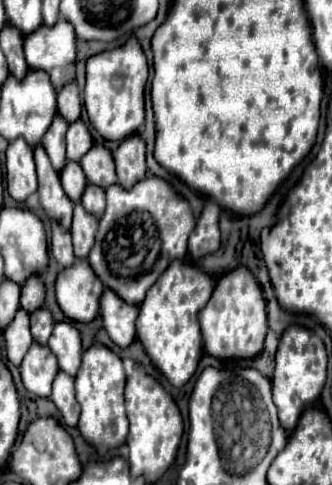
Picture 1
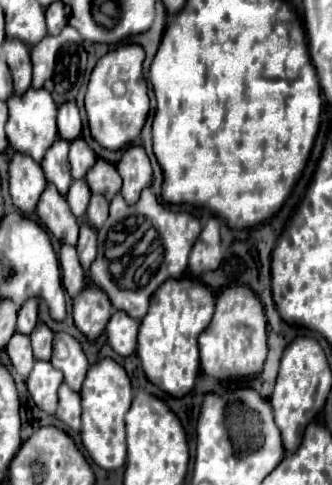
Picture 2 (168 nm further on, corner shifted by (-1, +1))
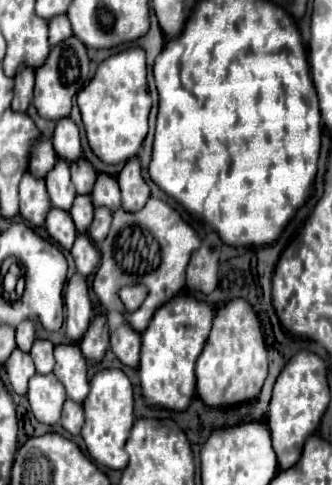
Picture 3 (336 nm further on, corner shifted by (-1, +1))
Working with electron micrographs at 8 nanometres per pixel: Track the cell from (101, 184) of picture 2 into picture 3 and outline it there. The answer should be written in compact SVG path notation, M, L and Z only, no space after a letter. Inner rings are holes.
M100 174L96 184L94 184L94 192L90 194L90 198L92 198L94 206L104 206L104 208L116 212L120 208L118 182L108 174Z

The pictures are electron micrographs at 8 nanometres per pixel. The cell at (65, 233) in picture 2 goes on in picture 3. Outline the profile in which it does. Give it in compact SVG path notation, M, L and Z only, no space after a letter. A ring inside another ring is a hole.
M52 208L48 212L48 218L46 218L46 230L50 234L50 238L60 244L62 248L70 250L78 232L74 228L74 222L70 220L70 214L68 212L62 212L58 208Z

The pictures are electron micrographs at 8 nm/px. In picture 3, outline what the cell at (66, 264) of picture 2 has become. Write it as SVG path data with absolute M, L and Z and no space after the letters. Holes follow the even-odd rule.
M78 274L72 276L72 280L66 286L64 300L66 300L66 314L68 314L66 316L66 336L70 338L70 344L80 344L94 316L90 292L82 276Z

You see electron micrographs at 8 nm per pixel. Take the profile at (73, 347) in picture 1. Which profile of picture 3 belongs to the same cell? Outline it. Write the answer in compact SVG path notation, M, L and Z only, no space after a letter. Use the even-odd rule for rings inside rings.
M60 344L54 348L54 374L64 384L68 398L82 404L88 396L88 364L80 352L80 348L70 348L70 344Z

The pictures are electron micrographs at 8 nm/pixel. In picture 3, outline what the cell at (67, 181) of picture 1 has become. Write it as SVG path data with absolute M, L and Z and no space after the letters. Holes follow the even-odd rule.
M76 196L74 204L72 204L72 210L70 210L70 216L72 216L74 224L76 224L78 234L86 234L92 220L94 220L92 200L88 196Z

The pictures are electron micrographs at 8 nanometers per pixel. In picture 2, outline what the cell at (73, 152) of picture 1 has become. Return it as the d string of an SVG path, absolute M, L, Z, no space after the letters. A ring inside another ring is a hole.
M80 136L70 142L70 168L72 168L72 178L84 178L86 172L94 166L96 154L92 148L86 144L86 140Z

